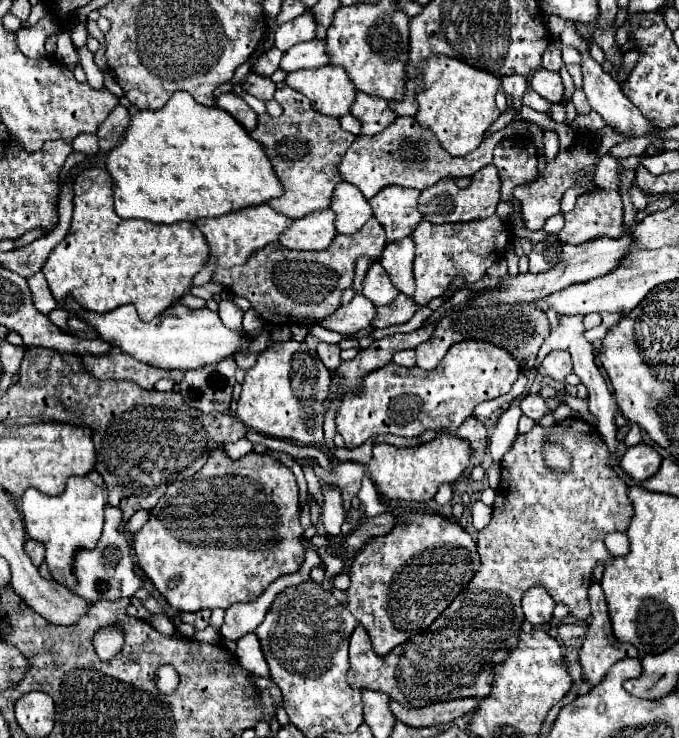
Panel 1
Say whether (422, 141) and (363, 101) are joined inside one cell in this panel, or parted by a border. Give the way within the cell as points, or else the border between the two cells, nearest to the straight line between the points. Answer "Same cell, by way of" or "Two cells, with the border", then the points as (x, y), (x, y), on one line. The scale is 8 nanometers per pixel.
Two cells, with the border (359, 135), (371, 136), (379, 134), (390, 126), (397, 117)

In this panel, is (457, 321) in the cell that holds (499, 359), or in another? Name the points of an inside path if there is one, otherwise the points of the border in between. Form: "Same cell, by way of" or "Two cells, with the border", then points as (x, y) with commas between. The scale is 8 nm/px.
Two cells, with the border (454, 345), (471, 339), (489, 342), (494, 344), (494, 346), (498, 346), (498, 348), (507, 349), (510, 356), (513, 356), (518, 361), (518, 364)

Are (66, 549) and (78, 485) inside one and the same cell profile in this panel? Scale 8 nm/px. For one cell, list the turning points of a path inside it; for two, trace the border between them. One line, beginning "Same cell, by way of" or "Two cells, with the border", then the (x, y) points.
Same cell, by way of (67, 548), (63, 537)

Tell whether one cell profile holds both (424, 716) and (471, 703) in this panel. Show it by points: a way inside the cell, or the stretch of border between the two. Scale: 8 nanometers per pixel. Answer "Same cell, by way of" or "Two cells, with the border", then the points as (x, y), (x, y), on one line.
Same cell, by way of (447, 707)

